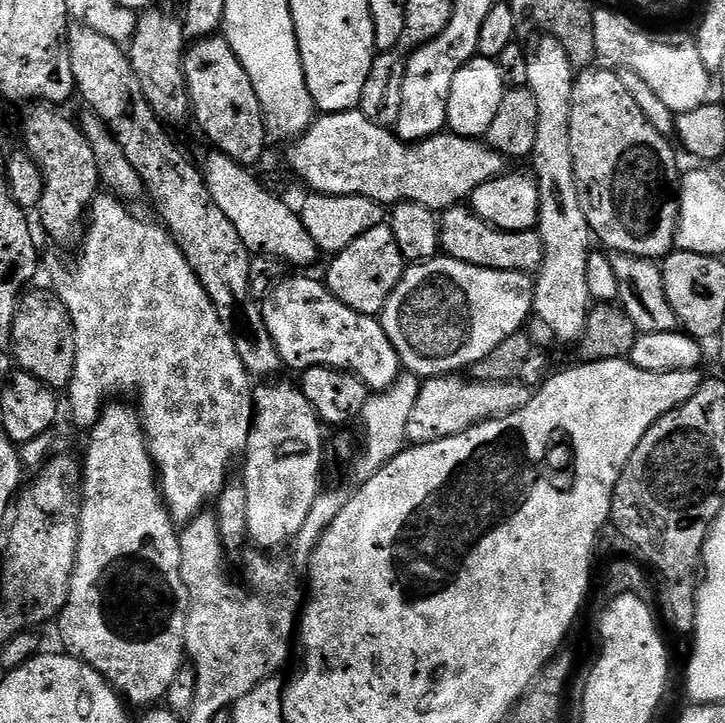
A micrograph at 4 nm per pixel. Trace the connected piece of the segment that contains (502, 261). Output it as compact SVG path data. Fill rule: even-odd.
M468 206L448 208L439 217L440 249L443 255L458 262L482 266L490 270L507 272L527 272L535 274L540 271L544 261L544 243L539 231L511 232L487 224Z

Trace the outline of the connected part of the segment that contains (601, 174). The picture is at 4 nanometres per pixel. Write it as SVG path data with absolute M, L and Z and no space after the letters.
M608 66L596 67L585 67L577 75L570 108L570 154L574 154L574 174L580 187L582 210L593 237L599 243L601 240L609 253L656 262L673 251L676 242L682 167L676 161L673 141L658 134L658 130L646 122L646 114L638 110L620 72Z

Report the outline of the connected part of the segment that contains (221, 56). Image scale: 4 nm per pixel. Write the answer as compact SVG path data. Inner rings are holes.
M223 35L207 36L193 43L184 54L184 73L188 79L192 116L208 135L215 151L225 152L239 164L256 166L264 156L270 133L258 94L254 94L254 82L250 82L246 66L238 62L238 54L234 54Z

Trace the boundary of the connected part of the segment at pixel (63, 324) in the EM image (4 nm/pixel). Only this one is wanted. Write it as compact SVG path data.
M33 287L20 298L18 314L14 314L10 352L16 355L21 369L57 390L67 389L76 362L74 326L66 306L55 291Z

